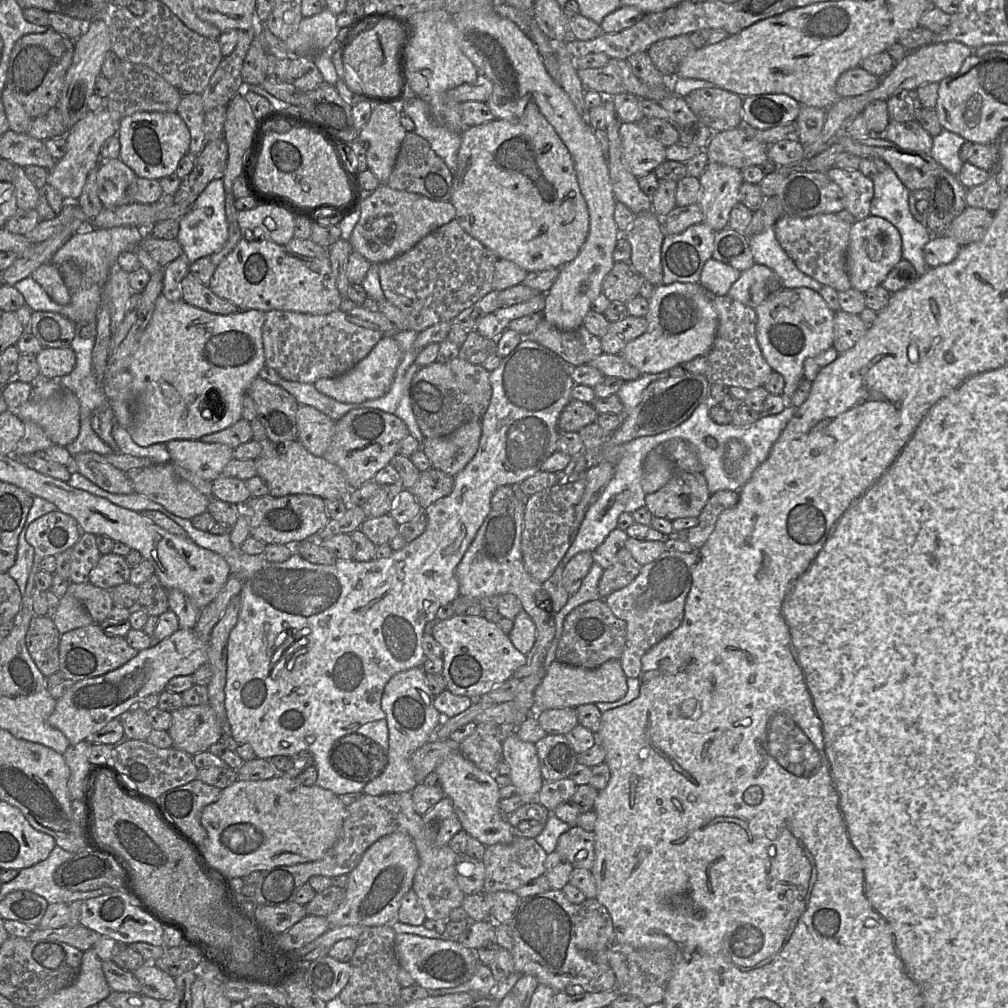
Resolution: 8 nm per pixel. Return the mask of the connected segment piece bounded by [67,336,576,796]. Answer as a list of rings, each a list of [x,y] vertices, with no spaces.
[[[523,336],[523,339],[518,346],[502,361],[498,368],[490,372],[490,382],[492,386],[492,397],[490,404],[481,419],[482,433],[478,450],[473,459],[454,477],[454,486],[451,493],[433,504],[431,504],[424,511],[427,516],[427,526],[425,531],[413,541],[407,543],[403,548],[393,553],[387,558],[373,559],[367,562],[359,562],[354,559],[336,560],[333,564],[322,565],[314,564],[298,553],[293,554],[283,562],[270,562],[263,554],[249,555],[244,553],[240,548],[233,546],[229,534],[214,535],[208,531],[201,531],[196,529],[189,519],[180,518],[162,505],[150,500],[149,498],[138,494],[114,494],[110,493],[89,479],[82,476],[79,472],[73,471],[69,481],[70,486],[87,491],[93,495],[103,497],[112,503],[127,508],[129,510],[141,512],[145,510],[154,510],[161,512],[168,518],[173,520],[181,526],[187,533],[188,538],[197,545],[211,550],[221,555],[230,567],[232,575],[236,576],[241,581],[241,592],[239,594],[240,609],[235,626],[231,630],[227,643],[227,675],[225,685],[225,709],[228,722],[231,728],[232,737],[241,743],[249,744],[256,757],[262,759],[270,759],[274,756],[288,756],[293,757],[301,751],[308,751],[313,759],[314,766],[317,770],[316,784],[324,789],[330,790],[337,796],[348,793],[363,793],[363,789],[370,781],[363,783],[353,783],[350,785],[354,787],[353,791],[337,792],[330,787],[327,779],[327,753],[332,748],[332,745],[341,737],[357,732],[357,730],[368,722],[386,719],[386,715],[381,708],[381,697],[387,682],[395,674],[411,669],[413,667],[421,667],[425,654],[422,646],[422,638],[424,633],[432,634],[432,626],[438,621],[436,613],[438,609],[445,604],[451,603],[459,595],[459,582],[456,577],[456,568],[463,558],[465,552],[474,540],[477,531],[483,524],[484,520],[491,511],[491,498],[500,486],[511,485],[517,486],[525,479],[535,475],[541,471],[543,463],[558,450],[558,440],[560,438],[560,431],[558,429],[558,420],[560,414],[571,400],[571,392],[576,385],[572,379],[572,370],[575,368],[565,360],[563,360],[556,353],[548,348],[540,345],[528,336]]]

